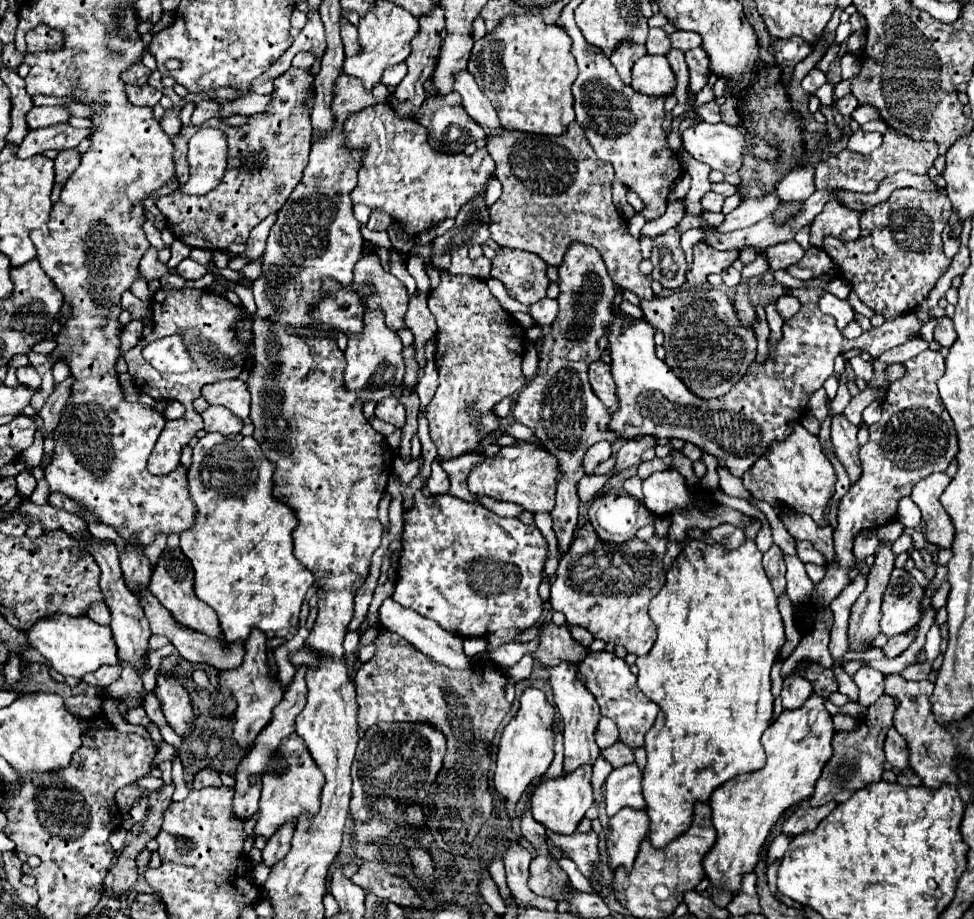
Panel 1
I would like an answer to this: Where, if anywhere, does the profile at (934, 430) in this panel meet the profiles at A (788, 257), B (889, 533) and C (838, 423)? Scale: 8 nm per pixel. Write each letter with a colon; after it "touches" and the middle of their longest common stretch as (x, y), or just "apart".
A: apart
B: touches (886, 523)
C: touches (859, 465)

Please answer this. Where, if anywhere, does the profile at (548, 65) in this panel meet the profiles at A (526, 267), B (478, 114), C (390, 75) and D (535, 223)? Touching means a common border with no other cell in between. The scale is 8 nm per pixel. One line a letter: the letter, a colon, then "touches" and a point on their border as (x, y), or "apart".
A: apart
B: touches (485, 95)
C: apart
D: touches (535, 132)

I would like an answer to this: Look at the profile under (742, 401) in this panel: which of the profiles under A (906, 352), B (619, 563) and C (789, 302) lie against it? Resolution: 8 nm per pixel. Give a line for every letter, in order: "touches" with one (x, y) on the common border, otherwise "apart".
A: touches (895, 346)
B: apart
C: touches (797, 299)

